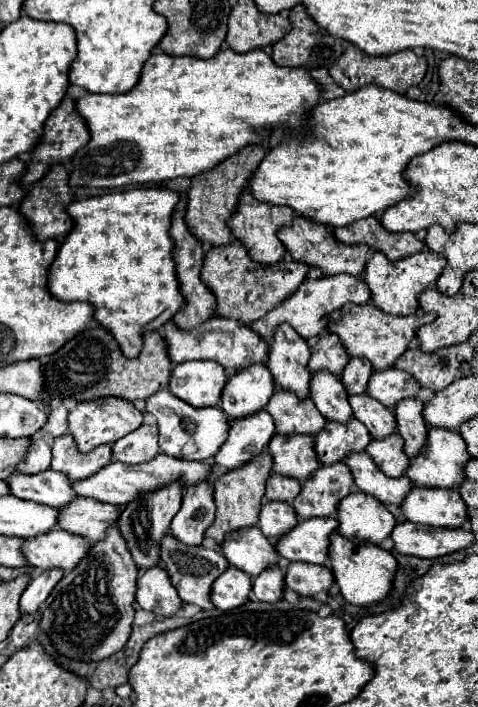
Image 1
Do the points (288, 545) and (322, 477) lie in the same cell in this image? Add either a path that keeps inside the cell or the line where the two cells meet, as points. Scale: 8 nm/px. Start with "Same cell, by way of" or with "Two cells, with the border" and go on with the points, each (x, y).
Two cells, with the border (299, 519), (306, 520), (316, 517), (324, 518), (330, 516)

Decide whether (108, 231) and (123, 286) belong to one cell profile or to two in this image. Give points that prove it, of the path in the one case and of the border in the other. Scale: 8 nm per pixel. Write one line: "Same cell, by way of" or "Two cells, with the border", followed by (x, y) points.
Same cell, by way of (121, 257), (114, 272)

